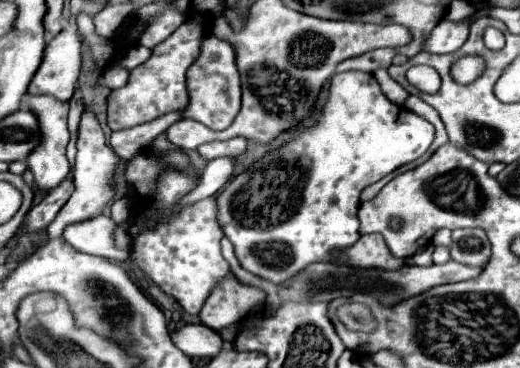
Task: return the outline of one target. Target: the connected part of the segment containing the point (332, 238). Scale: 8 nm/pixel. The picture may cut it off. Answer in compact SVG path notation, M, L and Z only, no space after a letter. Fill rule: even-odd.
M346 71L346 73L336 73L332 77L332 85L330 85L330 99L328 103L324 105L324 113L322 113L322 119L318 121L318 125L314 125L312 129L306 129L302 135L298 135L298 139L290 141L288 145L280 147L278 151L272 151L268 153L266 157L262 157L258 163L254 163L248 171L240 173L238 177L234 177L224 189L222 193L218 193L218 219L220 219L220 227L224 229L226 237L232 241L234 245L234 251L236 251L236 257L240 261L240 265L246 269L246 271L254 271L256 275L268 279L268 281L274 281L274 283L282 283L286 281L288 277L294 277L298 271L306 269L310 263L317 261L329 262L332 261L332 253L338 249L340 253L348 247L352 247L360 233L358 233L358 227L360 227L360 221L358 221L358 205L360 205L360 193L364 187L380 181L384 175L392 173L394 169L406 165L406 163L412 163L416 161L432 143L434 139L434 125L424 121L422 117L414 115L414 113L408 113L404 107L398 107L394 103L390 103L386 99L386 95L382 95L382 89L378 85L378 81L370 75L370 73L364 73L364 71Z

